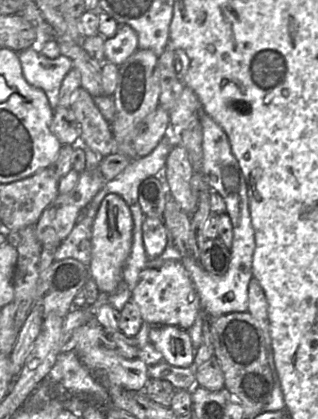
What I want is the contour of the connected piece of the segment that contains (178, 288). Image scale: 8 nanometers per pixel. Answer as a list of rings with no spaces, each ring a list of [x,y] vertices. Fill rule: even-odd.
[[[167,260],[159,268],[145,268],[131,291],[131,301],[138,305],[144,323],[171,325],[188,330],[200,312],[200,299],[189,274],[180,262]]]

